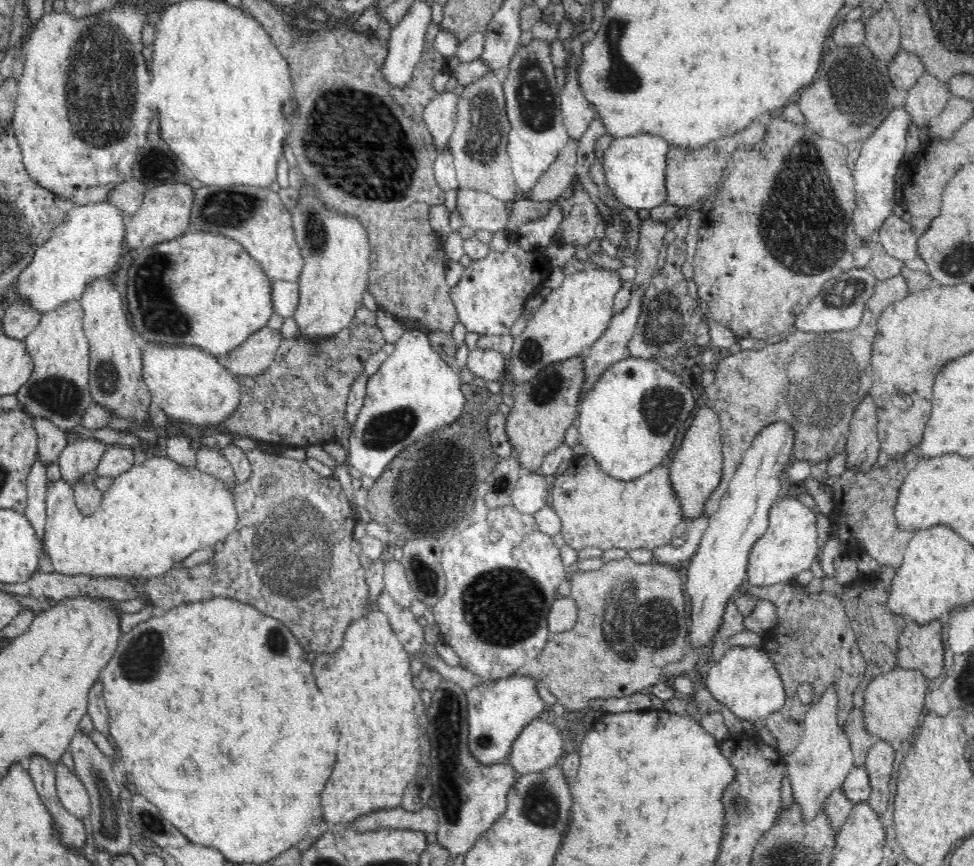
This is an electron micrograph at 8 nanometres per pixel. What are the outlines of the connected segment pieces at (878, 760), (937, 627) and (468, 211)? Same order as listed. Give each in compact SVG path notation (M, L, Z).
M875 739L863 764L872 788L867 802L880 817L888 810L890 794L888 784L890 784L891 764L895 758L896 748L897 745L894 743Z
M934 620L928 624L908 621L898 635L898 668L917 670L926 678L936 678L942 672L944 647L942 628L945 622Z
M459 187L456 191L456 208L468 228L492 233L507 231L509 211L506 203L487 192Z

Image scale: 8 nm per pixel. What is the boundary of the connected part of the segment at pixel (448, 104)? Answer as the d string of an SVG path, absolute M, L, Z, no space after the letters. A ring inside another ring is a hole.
M458 90L442 91L426 104L424 123L430 131L435 149L440 154L456 129Z

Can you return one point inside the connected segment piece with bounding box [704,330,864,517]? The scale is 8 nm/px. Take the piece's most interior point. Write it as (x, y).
(805, 380)

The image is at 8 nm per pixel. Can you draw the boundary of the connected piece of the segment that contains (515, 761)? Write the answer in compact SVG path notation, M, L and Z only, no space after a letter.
M535 718L514 740L506 762L520 775L543 771L559 764L563 754L563 736L551 718Z

